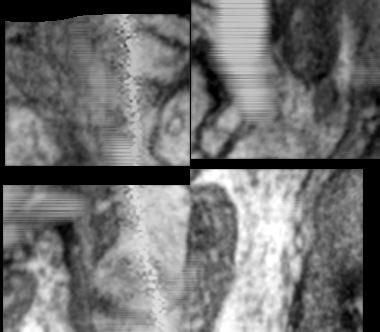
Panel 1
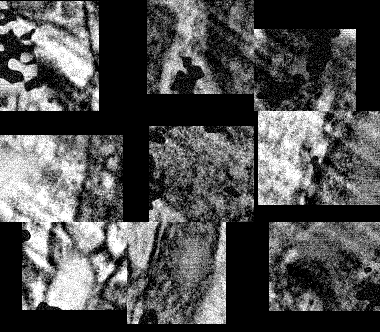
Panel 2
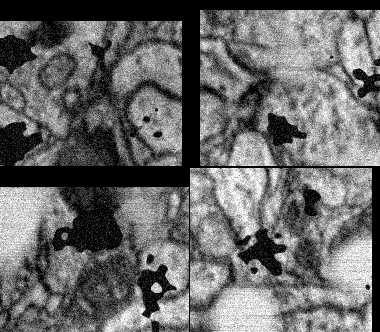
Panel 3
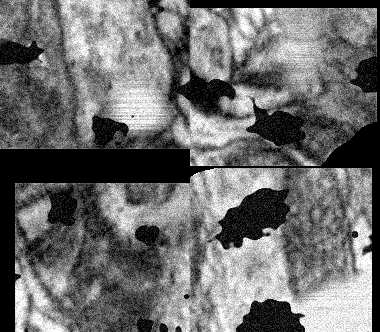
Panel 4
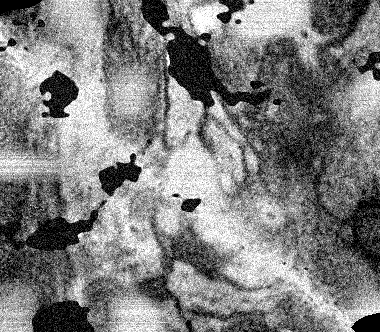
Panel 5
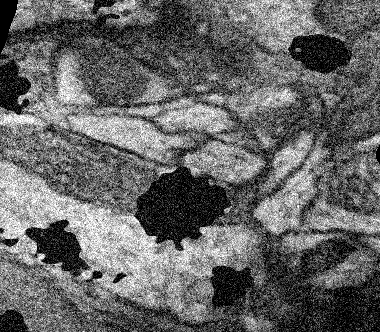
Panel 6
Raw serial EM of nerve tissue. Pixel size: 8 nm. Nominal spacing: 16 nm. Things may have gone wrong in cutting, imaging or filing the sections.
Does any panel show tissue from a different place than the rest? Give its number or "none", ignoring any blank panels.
3

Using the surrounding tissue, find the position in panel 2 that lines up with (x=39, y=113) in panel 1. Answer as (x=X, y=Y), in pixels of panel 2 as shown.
(x=167, y=204)

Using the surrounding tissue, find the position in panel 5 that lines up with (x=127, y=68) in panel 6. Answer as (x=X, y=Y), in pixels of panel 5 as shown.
(x=250, y=61)

